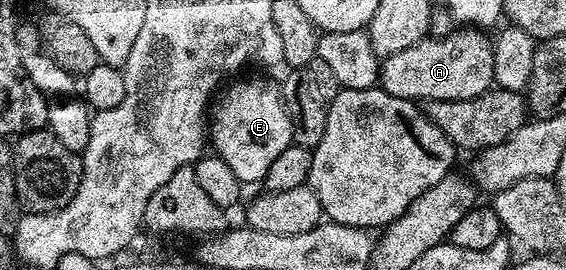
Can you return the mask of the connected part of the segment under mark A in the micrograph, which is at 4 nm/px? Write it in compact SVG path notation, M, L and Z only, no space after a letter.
M458 27L447 37L427 36L426 40L385 58L380 65L380 87L388 95L415 103L472 99L494 85L493 58L494 47L489 36L486 38L481 32Z

